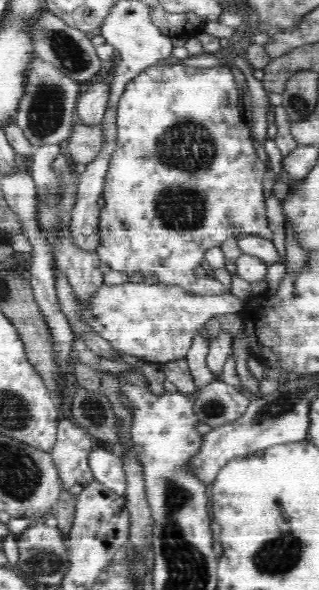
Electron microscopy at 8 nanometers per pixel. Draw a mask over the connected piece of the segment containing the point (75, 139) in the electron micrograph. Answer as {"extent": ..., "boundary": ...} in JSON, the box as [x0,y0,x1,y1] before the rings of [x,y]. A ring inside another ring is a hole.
{"extent":[68,117,105,163],"boundary":[[[74,117],[72,134],[68,138],[68,154],[76,163],[91,163],[103,149],[105,130],[101,124],[87,124]]]}

